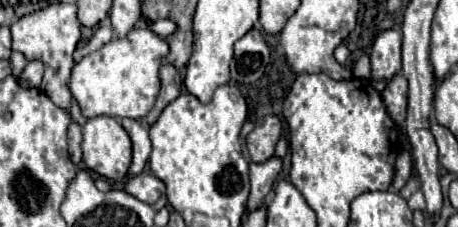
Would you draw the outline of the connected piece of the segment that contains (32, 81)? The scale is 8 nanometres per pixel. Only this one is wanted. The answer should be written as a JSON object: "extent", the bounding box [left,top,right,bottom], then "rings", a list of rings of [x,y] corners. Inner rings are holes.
{"extent":[19,61,43,89],"rings":[[[31,61],[27,63],[27,67],[23,69],[21,77],[19,77],[19,83],[21,87],[29,89],[29,87],[39,87],[41,85],[41,77],[43,77],[43,65],[41,61]]]}

